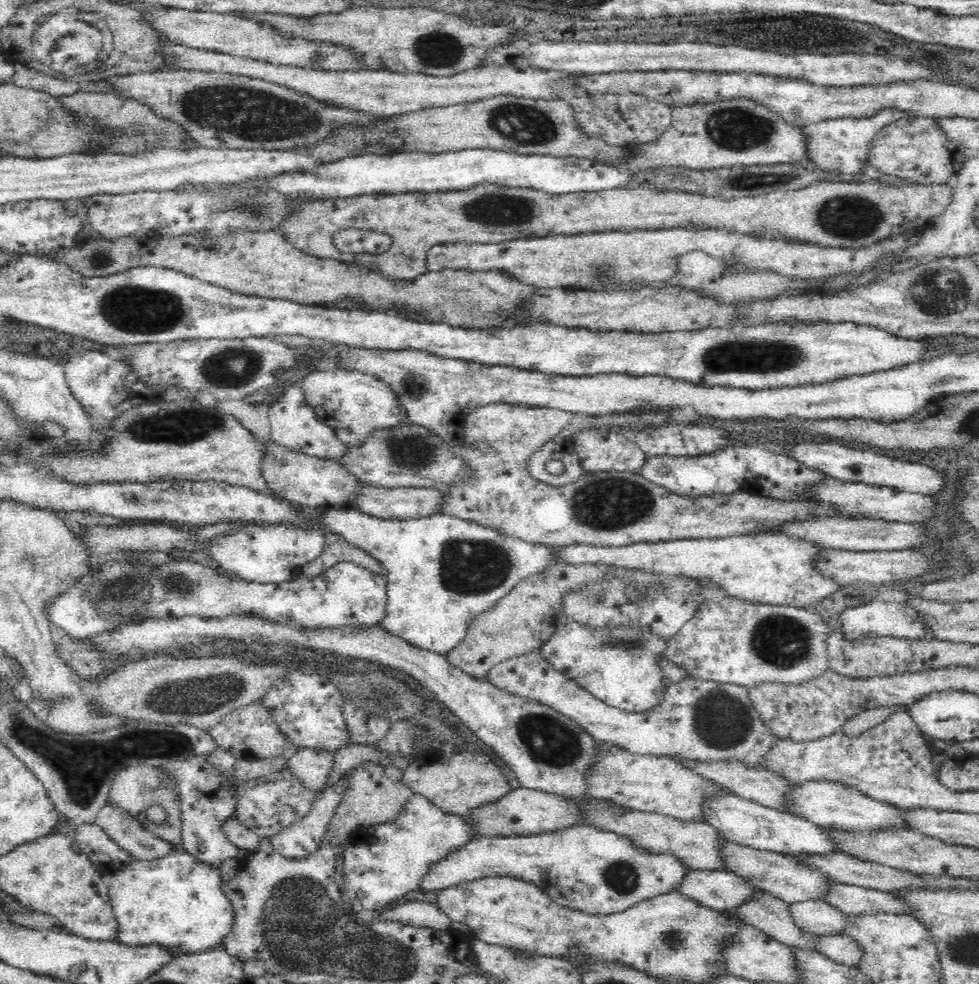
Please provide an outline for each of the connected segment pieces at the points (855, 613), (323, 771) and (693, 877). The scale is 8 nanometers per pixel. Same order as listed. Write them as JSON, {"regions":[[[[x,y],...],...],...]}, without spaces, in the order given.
{"regions":[[[[873,600],[865,605],[848,607],[835,622],[840,624],[848,639],[862,638],[864,634],[931,638],[926,625],[922,625],[902,601]]],[[[314,749],[294,750],[289,754],[287,767],[294,776],[301,778],[306,786],[326,788],[326,780],[334,762],[334,753]]],[[[718,870],[687,871],[672,893],[680,893],[698,906],[718,912],[731,912],[750,895],[754,887],[738,875]]]]}

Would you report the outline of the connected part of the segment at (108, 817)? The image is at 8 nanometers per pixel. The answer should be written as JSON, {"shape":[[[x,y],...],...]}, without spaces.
{"shape":[[[107,805],[98,816],[96,824],[104,829],[106,836],[136,861],[154,860],[180,850],[166,840],[149,833],[138,819],[120,808]]]}

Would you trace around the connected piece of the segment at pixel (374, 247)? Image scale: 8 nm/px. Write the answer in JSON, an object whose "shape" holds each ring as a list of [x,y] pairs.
{"shape":[[[347,228],[334,235],[334,245],[341,252],[382,254],[392,250],[394,241],[385,232]]]}

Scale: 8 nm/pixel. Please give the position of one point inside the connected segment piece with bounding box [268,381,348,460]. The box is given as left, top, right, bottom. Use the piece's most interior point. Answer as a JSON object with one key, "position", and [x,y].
{"position":[294,424]}

